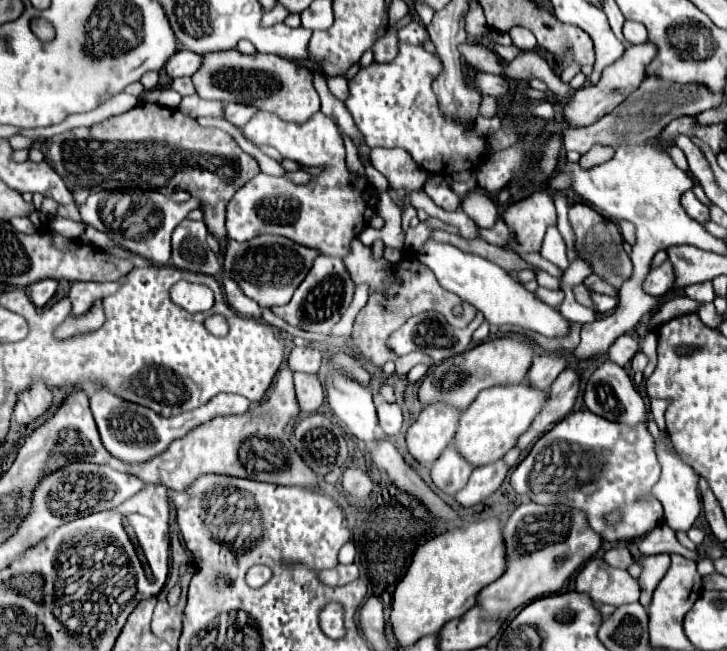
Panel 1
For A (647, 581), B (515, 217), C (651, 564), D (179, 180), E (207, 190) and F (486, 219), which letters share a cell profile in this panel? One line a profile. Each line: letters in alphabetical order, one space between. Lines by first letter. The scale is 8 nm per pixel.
A C
B
D E
F

